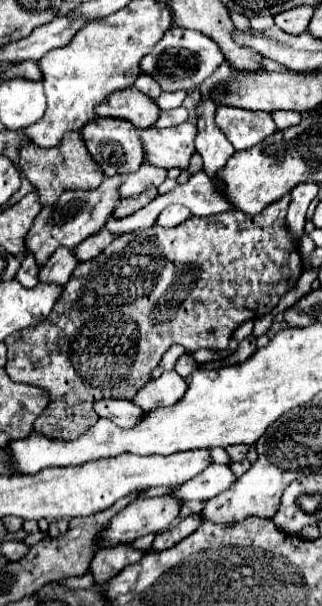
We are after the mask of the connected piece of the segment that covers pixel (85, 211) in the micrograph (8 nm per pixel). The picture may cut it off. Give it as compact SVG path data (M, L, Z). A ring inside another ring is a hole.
M116 175L116 177L106 177L102 185L94 191L64 191L54 205L48 205L38 213L34 225L30 227L24 239L26 251L34 255L38 267L44 267L58 247L74 249L84 239L88 239L90 235L98 233L104 227L104 221L112 215L112 209L116 209L118 205L116 189L120 187L120 181L122 181L120 175Z

